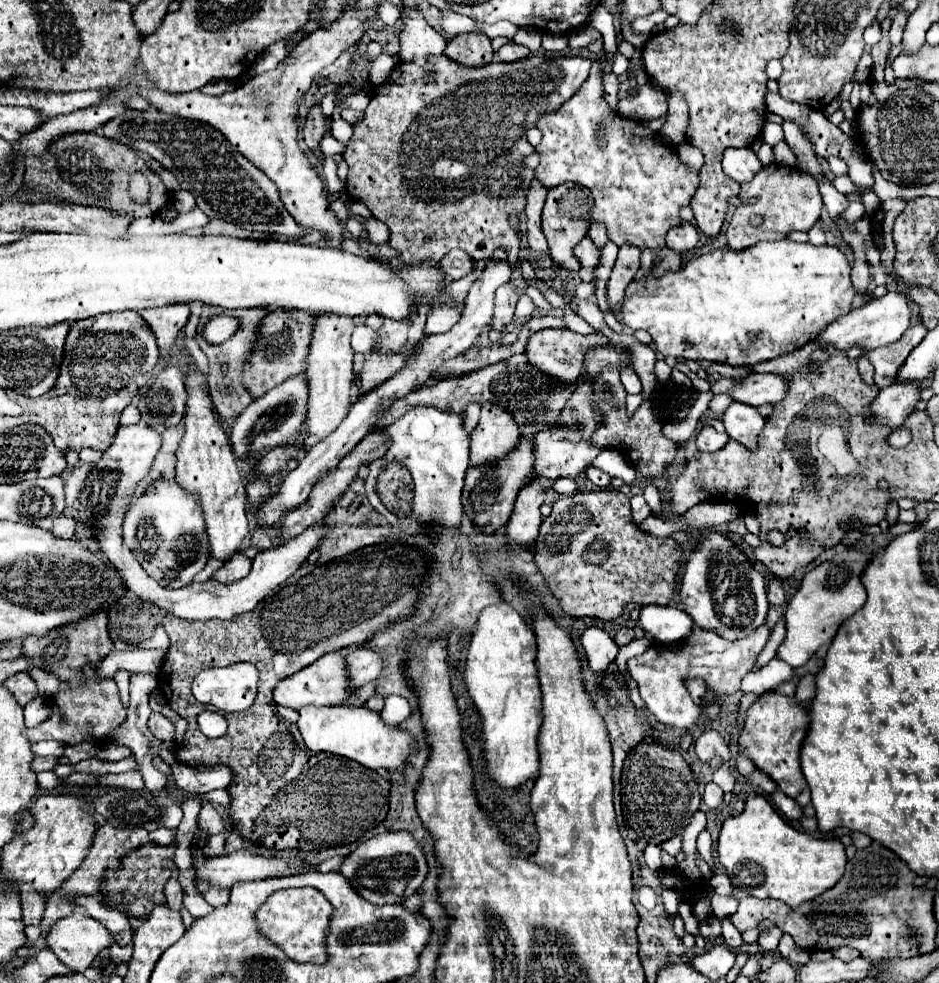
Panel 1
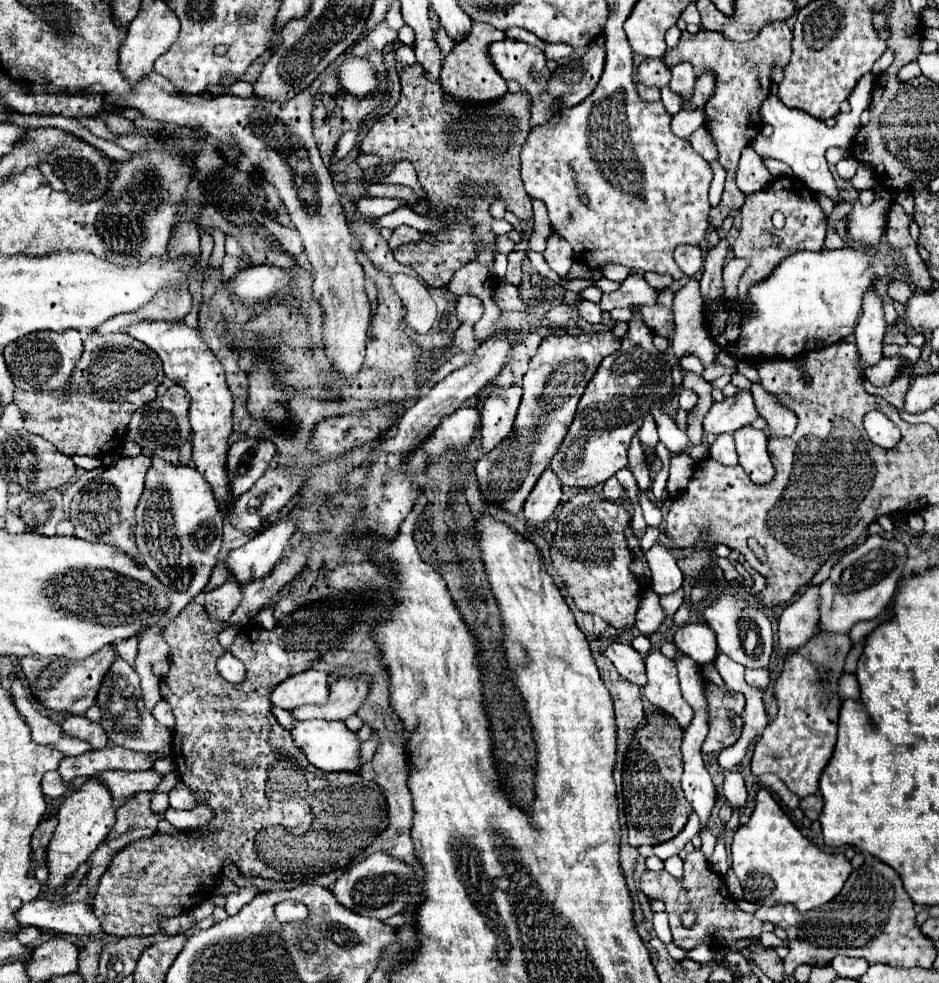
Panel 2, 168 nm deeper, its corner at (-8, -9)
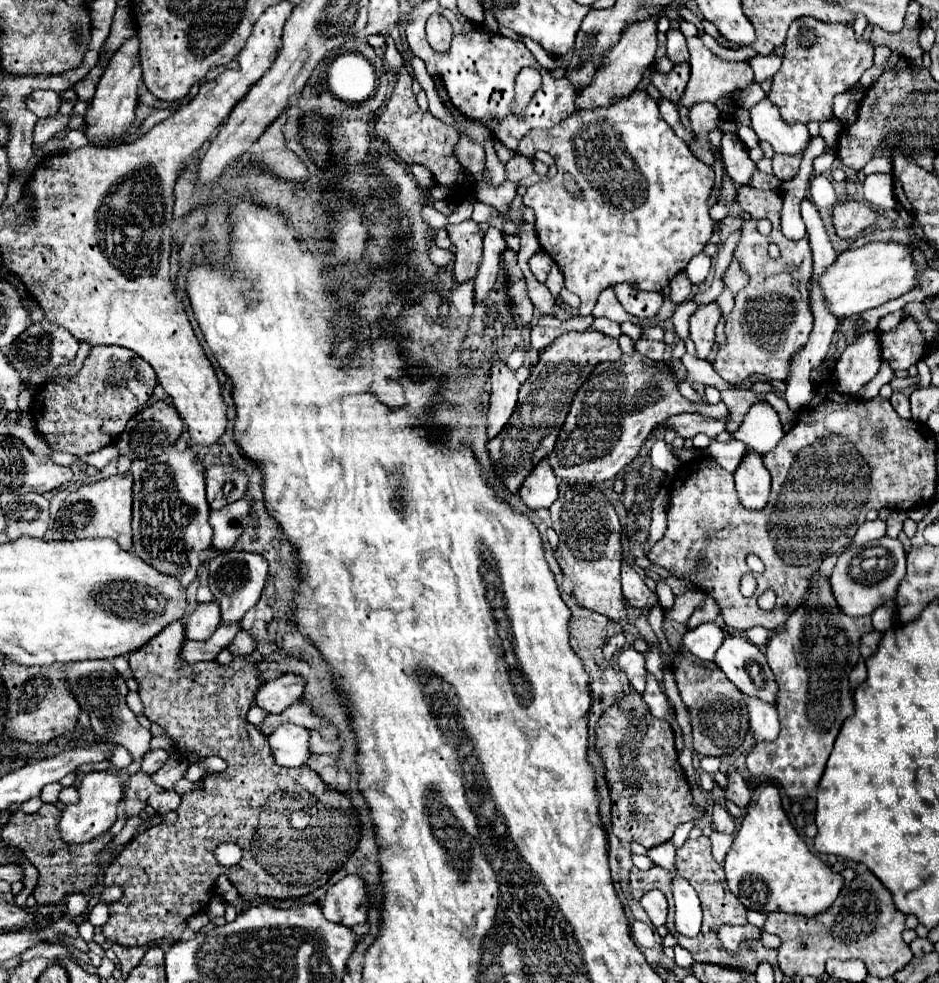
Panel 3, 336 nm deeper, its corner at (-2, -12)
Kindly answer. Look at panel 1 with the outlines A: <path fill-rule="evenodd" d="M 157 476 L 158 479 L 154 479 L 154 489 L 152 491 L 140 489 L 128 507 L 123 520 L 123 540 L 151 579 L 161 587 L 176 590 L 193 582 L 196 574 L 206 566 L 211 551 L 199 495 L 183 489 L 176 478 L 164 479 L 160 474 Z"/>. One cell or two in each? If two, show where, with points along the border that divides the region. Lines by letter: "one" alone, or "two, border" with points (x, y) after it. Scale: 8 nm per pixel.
A: one

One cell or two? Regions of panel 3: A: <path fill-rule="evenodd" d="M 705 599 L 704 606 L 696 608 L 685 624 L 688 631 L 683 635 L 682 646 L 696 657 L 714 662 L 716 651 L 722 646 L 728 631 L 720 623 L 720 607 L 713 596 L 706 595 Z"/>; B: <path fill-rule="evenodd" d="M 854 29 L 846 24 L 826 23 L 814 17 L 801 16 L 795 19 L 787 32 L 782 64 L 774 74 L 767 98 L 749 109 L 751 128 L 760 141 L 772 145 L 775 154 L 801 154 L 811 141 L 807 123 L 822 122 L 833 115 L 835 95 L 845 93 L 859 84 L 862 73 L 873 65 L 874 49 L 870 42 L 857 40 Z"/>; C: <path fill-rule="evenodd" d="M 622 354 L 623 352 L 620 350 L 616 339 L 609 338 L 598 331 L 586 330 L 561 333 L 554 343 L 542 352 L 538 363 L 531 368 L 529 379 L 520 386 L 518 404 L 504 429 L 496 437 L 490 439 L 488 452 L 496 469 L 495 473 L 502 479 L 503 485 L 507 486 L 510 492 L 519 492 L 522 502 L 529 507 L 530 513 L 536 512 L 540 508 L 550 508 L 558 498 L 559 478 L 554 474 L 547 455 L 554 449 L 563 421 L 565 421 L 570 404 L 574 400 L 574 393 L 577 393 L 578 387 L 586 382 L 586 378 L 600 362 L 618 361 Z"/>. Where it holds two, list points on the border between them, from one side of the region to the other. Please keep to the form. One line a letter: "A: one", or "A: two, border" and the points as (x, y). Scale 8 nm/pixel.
A: two, border (719, 622), (702, 622), (688, 630)
B: two, border (766, 98), (777, 108), (780, 117), (785, 122), (800, 121), (806, 124)
C: two, border (546, 458), (543, 458), (523, 479), (518, 490)

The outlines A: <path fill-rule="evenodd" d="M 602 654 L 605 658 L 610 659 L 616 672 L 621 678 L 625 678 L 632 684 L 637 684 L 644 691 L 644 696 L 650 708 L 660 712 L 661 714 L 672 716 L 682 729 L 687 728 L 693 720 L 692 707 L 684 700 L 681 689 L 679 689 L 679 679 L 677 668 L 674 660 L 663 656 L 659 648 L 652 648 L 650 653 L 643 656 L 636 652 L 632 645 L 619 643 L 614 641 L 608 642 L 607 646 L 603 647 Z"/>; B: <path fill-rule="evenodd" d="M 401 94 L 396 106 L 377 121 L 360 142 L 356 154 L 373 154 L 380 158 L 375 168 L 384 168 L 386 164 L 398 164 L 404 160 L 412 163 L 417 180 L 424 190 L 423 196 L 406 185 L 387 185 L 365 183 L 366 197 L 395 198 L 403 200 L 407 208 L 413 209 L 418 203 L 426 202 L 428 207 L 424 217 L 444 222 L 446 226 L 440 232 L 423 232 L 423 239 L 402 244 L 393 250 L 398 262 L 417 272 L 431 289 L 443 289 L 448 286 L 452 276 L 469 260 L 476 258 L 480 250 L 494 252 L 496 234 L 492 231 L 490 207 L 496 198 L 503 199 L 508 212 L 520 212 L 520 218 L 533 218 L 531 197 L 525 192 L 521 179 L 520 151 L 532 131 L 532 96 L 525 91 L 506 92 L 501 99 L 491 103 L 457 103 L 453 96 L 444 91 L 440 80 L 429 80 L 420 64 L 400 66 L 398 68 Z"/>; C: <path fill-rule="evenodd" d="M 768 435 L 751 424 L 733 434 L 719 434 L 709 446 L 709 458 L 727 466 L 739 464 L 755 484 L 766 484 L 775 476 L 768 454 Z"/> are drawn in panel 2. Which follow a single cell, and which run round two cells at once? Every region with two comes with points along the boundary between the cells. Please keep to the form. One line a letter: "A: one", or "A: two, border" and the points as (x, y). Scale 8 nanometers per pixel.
A: two, border (644, 656), (646, 683), (641, 687)
B: one
C: two, border (733, 434), (733, 442), (739, 463)

